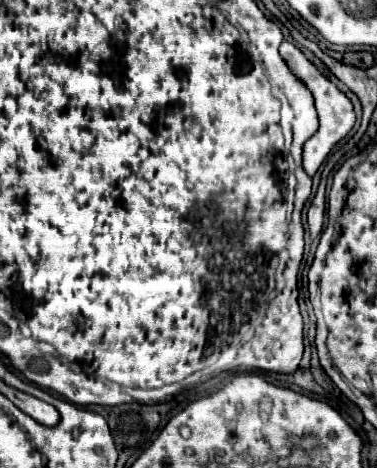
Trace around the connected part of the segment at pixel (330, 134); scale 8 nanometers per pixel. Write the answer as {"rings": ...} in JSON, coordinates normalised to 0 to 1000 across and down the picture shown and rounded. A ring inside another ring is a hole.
{"rings":[[[751,90],[745,103],[740,103],[740,115],[745,115],[745,124],[756,128],[756,137],[767,141],[767,150],[825,192],[825,201],[830,201],[830,209],[836,209],[836,231],[841,231],[851,269],[846,269],[846,278],[809,303],[809,316],[804,316],[804,359],[809,359],[809,368],[814,368],[820,376],[836,376],[836,368],[846,363],[846,355],[857,350],[857,342],[873,333],[873,325],[889,316],[889,308],[894,308],[899,299],[910,299],[910,295],[926,286],[926,278],[936,274],[936,265],[942,265],[936,222],[931,222],[931,214],[926,214],[883,175],[873,175],[873,171],[804,120],[804,111],[798,111],[782,94]]]}

